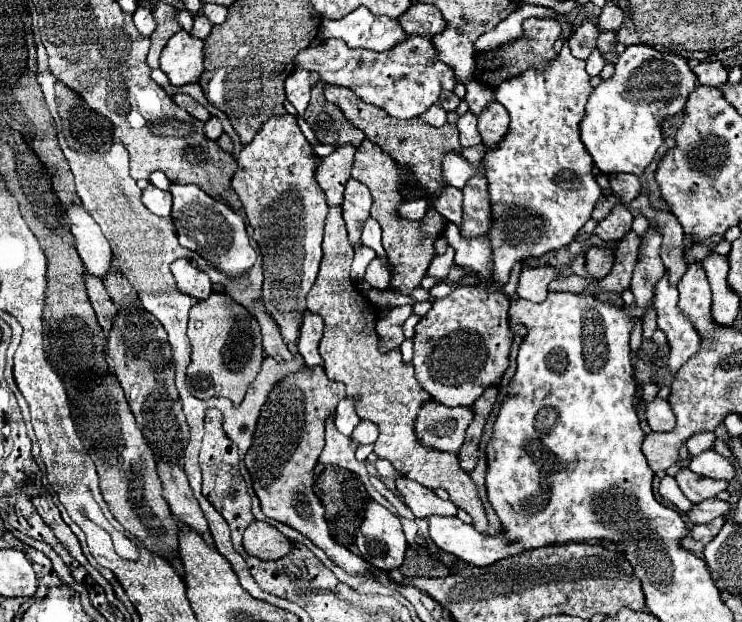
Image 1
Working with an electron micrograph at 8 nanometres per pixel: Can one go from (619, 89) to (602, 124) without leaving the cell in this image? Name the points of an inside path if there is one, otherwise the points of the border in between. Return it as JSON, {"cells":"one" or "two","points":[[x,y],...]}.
{"cells":"one","points":[[612,91],[600,110]]}

